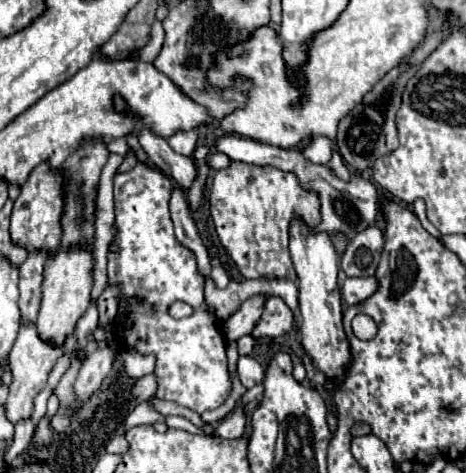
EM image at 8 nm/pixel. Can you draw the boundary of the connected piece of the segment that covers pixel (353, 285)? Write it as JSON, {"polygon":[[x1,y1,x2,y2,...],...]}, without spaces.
{"polygon":[[359,277,359,279,343,279,343,299,347,305,353,303,361,303,365,301,369,295,373,295,373,291,377,291,379,281,377,277]]}

